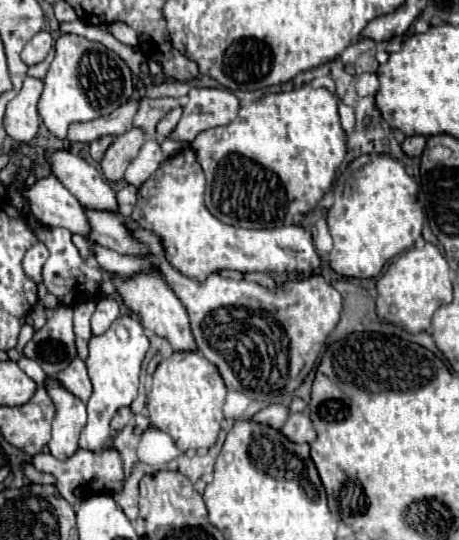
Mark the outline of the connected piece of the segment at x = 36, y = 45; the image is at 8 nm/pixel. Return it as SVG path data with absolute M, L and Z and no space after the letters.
M38 32L20 52L20 58L26 66L34 66L46 58L46 54L52 48L52 36L48 32Z

